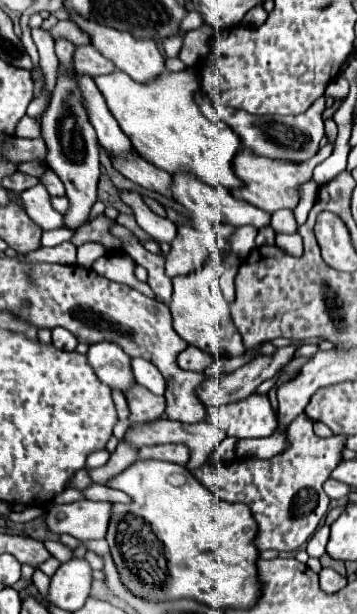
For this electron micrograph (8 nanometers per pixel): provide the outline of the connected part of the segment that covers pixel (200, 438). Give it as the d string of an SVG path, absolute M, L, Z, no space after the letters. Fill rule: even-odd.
M158 419L150 425L144 425L138 431L128 431L126 437L136 445L158 445L158 443L178 443L190 449L190 471L200 469L212 451L224 441L226 433L208 421L200 423L182 423L172 419Z

